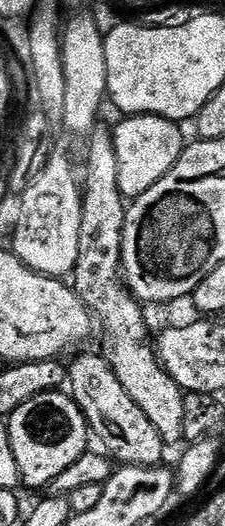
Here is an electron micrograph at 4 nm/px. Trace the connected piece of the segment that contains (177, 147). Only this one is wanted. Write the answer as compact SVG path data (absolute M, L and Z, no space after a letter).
M129 116L112 129L115 154L119 158L119 190L127 198L141 196L175 166L187 147L176 123L161 116Z

